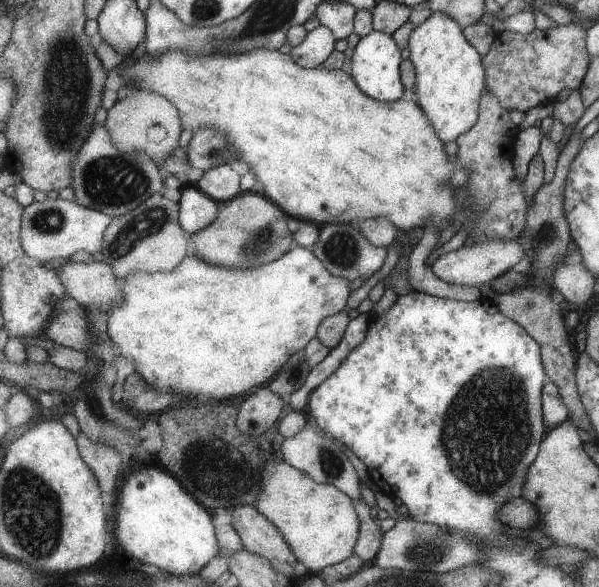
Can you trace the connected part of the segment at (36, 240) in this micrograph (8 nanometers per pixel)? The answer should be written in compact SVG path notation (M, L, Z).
M49 199L32 202L24 208L21 213L21 242L22 249L26 255L38 259L38 261L50 261L51 259L65 258L78 251L88 251L88 253L98 253L104 243L104 233L113 217L88 209L80 203L62 199Z

